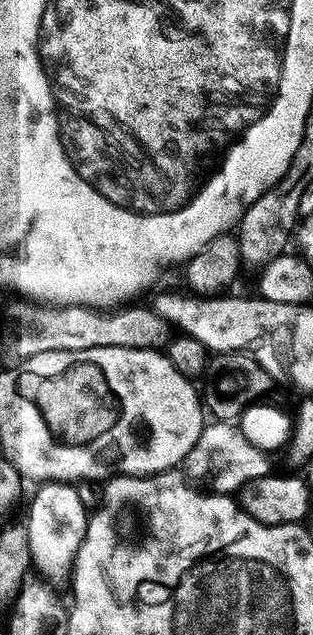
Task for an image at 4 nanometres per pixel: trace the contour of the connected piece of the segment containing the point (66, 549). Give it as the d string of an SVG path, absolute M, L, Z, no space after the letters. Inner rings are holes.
M45 482L34 494L29 506L29 522L25 524L34 569L47 578L57 578L72 571L73 560L86 534L89 510L70 483Z

